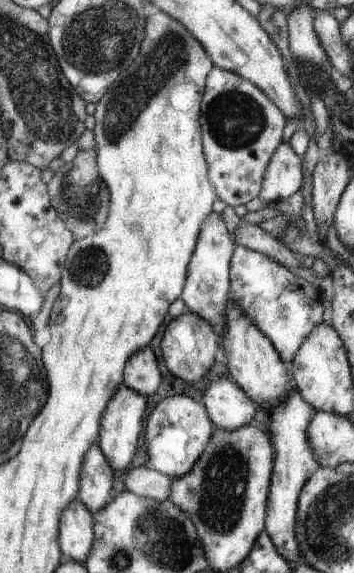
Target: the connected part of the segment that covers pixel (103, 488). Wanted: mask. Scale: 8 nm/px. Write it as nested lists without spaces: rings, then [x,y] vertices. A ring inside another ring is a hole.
[[[94,444],[84,456],[82,464],[82,478],[77,498],[84,502],[84,506],[94,515],[98,510],[104,510],[112,500],[110,492],[114,486],[115,471],[104,456],[100,446]]]

